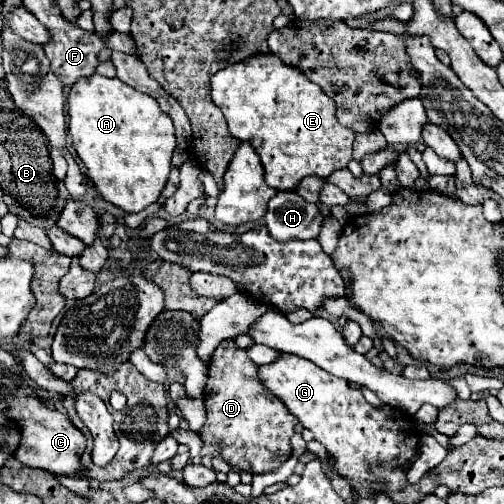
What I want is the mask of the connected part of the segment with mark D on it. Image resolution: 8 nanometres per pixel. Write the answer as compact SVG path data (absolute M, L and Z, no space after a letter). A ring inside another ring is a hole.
M233 339L223 341L217 351L213 353L213 359L209 363L209 371L207 371L207 383L203 389L203 399L205 399L205 407L207 407L207 421L201 433L203 439L203 449L201 455L209 455L209 457L223 457L229 465L239 467L243 471L249 473L267 473L267 471L275 471L279 469L289 457L291 457L291 435L295 433L293 427L297 425L297 417L293 417L281 399L277 399L269 389L265 389L261 385L259 373L257 373L259 365L255 365L249 355L245 353L245 349L239 349L235 345Z

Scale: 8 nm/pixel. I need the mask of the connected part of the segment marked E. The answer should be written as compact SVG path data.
M269 53L265 57L251 57L241 65L229 65L229 69L219 71L211 77L211 97L213 103L223 111L231 137L239 141L249 141L259 155L265 181L269 187L279 191L293 191L301 183L301 179L309 175L329 177L337 169L345 169L351 161L351 149L355 141L355 133L343 127L335 117L333 99L321 93L319 85L313 85L305 75L289 69L277 55Z

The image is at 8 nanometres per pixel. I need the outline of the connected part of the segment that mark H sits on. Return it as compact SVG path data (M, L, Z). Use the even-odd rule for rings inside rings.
M277 193L265 213L265 225L277 241L317 239L323 219L317 205L307 203L297 193Z

